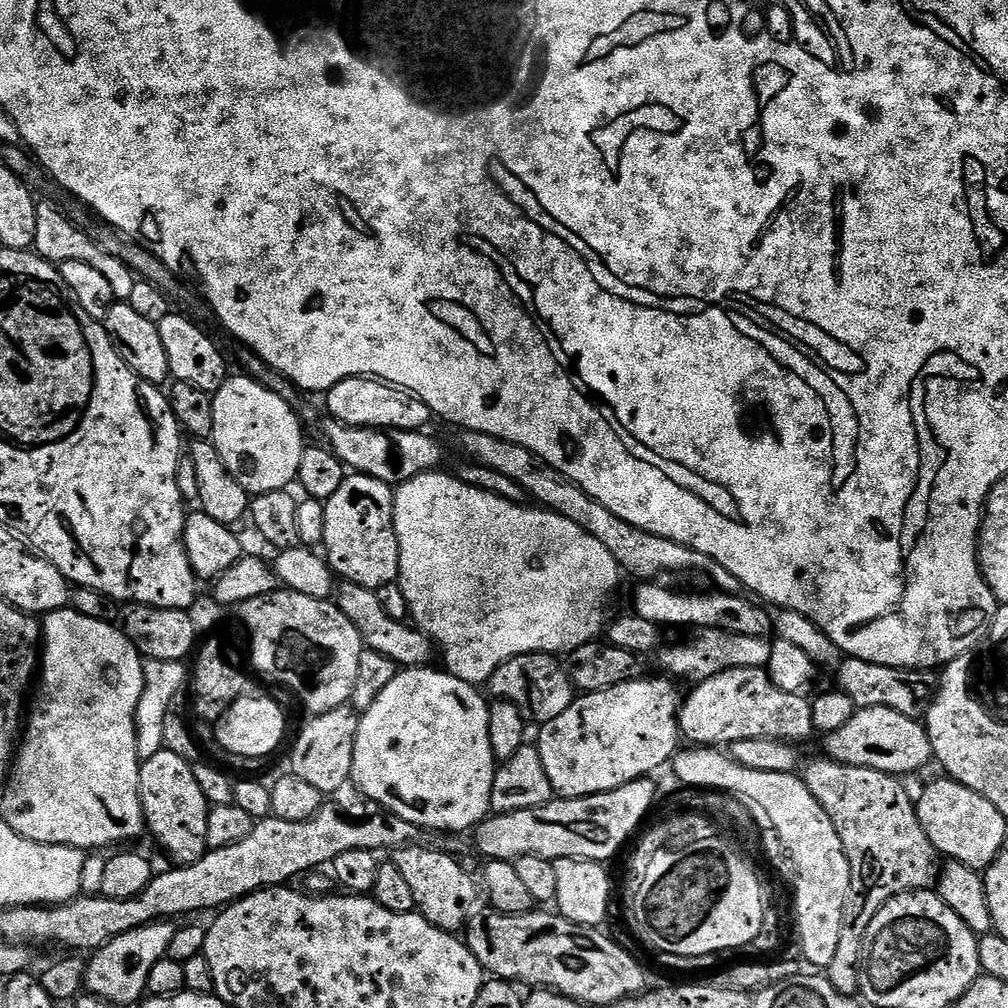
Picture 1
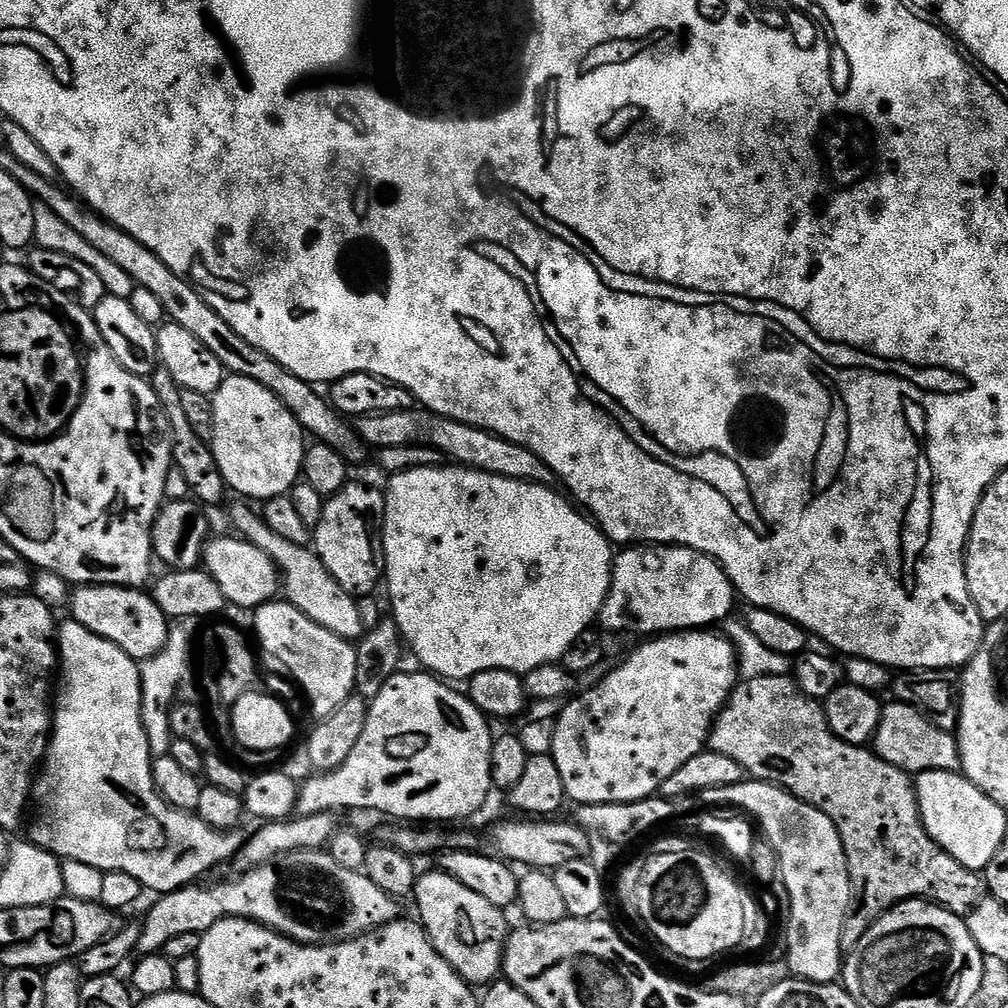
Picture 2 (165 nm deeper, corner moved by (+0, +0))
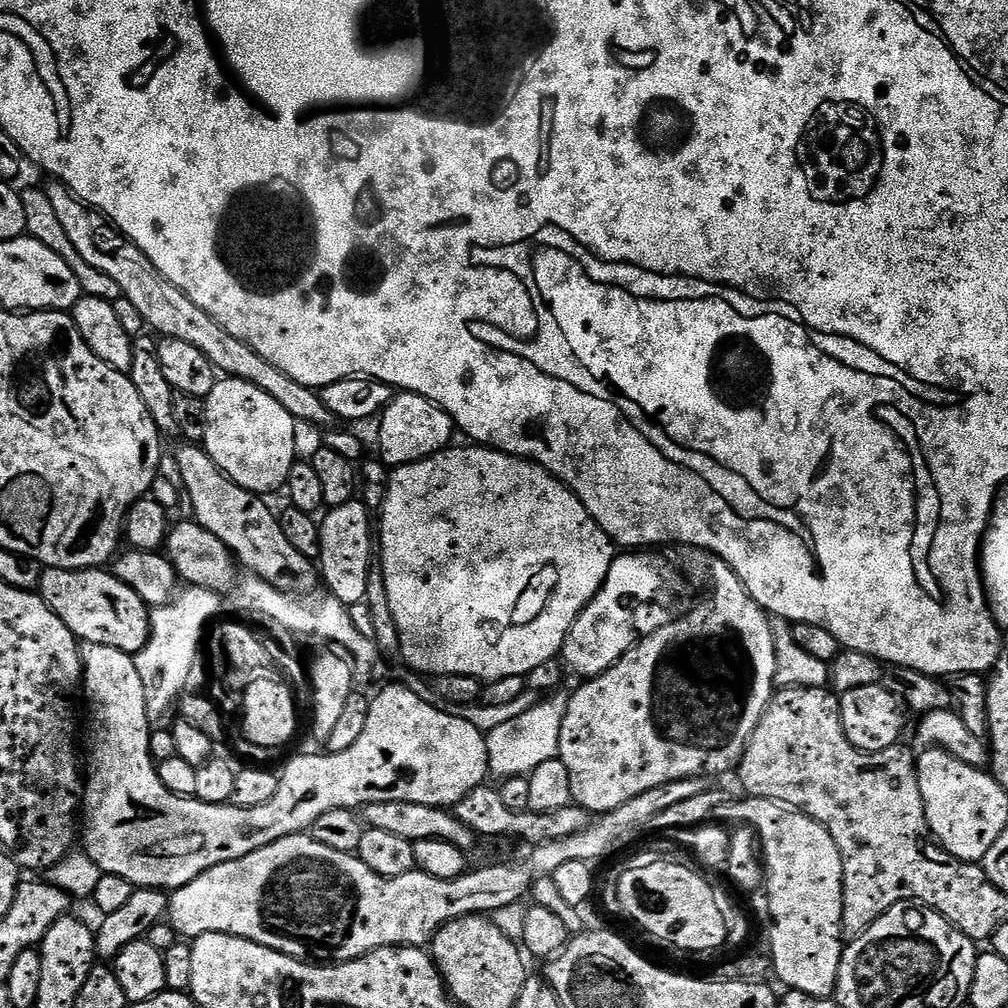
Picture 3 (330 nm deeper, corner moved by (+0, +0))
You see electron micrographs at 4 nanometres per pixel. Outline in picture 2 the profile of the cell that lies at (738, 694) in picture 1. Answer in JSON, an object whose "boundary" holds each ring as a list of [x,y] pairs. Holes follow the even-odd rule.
{"boundary":[[[791,675],[763,676],[737,683],[713,723],[707,747],[718,754],[726,754],[726,758],[734,758],[751,779],[785,788],[792,796],[822,810],[822,814],[834,822],[846,850],[852,883],[852,907],[842,926],[841,953],[852,952],[874,921],[905,900],[923,898],[964,918],[984,899],[986,884],[981,873],[962,866],[962,862],[938,847],[924,828],[913,777],[884,761],[871,747],[842,742],[826,722],[823,703],[802,694]]]}

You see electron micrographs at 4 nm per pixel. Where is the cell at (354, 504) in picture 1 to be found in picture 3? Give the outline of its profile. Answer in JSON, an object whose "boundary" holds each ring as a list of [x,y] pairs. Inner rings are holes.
{"boundary":[[[357,498],[346,506],[328,508],[320,525],[320,559],[318,576],[328,587],[327,591],[338,602],[349,606],[365,603],[371,558],[374,555],[374,516],[368,513],[369,505]]]}

